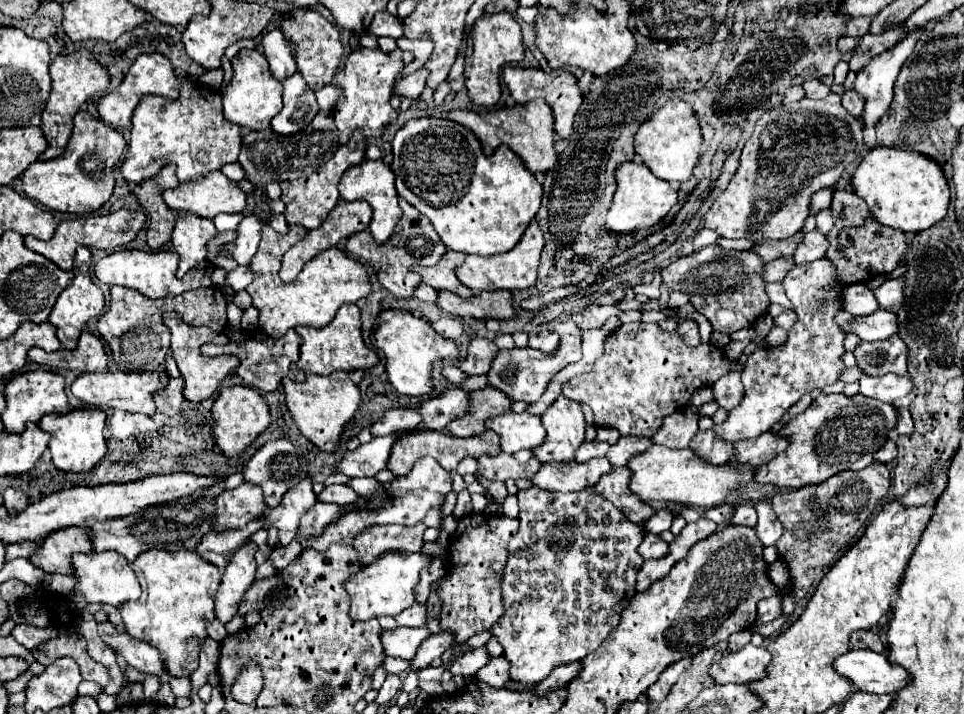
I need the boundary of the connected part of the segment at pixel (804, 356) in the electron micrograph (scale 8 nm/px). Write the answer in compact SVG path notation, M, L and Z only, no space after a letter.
M825 257L819 261L811 261L807 265L795 265L785 281L785 293L795 307L797 321L789 329L789 339L785 345L771 349L759 349L747 359L747 369L741 373L745 385L745 397L729 413L729 419L721 425L715 425L713 431L717 437L729 443L737 443L741 439L757 437L759 433L769 431L781 417L787 413L791 405L795 405L805 393L811 393L815 387L823 389L833 385L843 373L843 329L835 323L835 315L841 313L837 295L841 281L835 281L835 265Z

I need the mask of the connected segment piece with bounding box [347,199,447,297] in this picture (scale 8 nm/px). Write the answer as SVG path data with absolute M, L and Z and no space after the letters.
M401 199L401 209L403 209L403 217L397 223L393 235L383 245L375 243L369 231L361 231L347 239L347 251L355 255L357 259L367 261L377 271L379 283L387 291L391 291L395 297L413 297L417 285L421 283L421 277L419 273L415 273L415 267L417 265L437 265L439 257L447 253L447 247L443 245L441 237L435 233L431 221L427 221L427 217L423 217L413 205L407 205L407 201Z

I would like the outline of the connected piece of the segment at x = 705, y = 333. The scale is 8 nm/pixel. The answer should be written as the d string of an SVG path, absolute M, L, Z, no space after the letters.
M689 313L687 314L687 318L695 319L697 323L699 323L699 333L701 333L701 339L705 341L705 343L709 343L709 337L711 337L711 331L713 331L713 327L711 327L711 323L701 315L701 313Z

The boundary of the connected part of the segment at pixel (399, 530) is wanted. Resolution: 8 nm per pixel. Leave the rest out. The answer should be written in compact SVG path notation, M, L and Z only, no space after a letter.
M419 521L419 525L403 527L403 525L373 525L363 529L359 537L355 537L355 551L359 553L361 561L369 565L375 561L375 557L381 557L389 551L401 551L401 553L417 553L423 549L423 533L425 525Z

